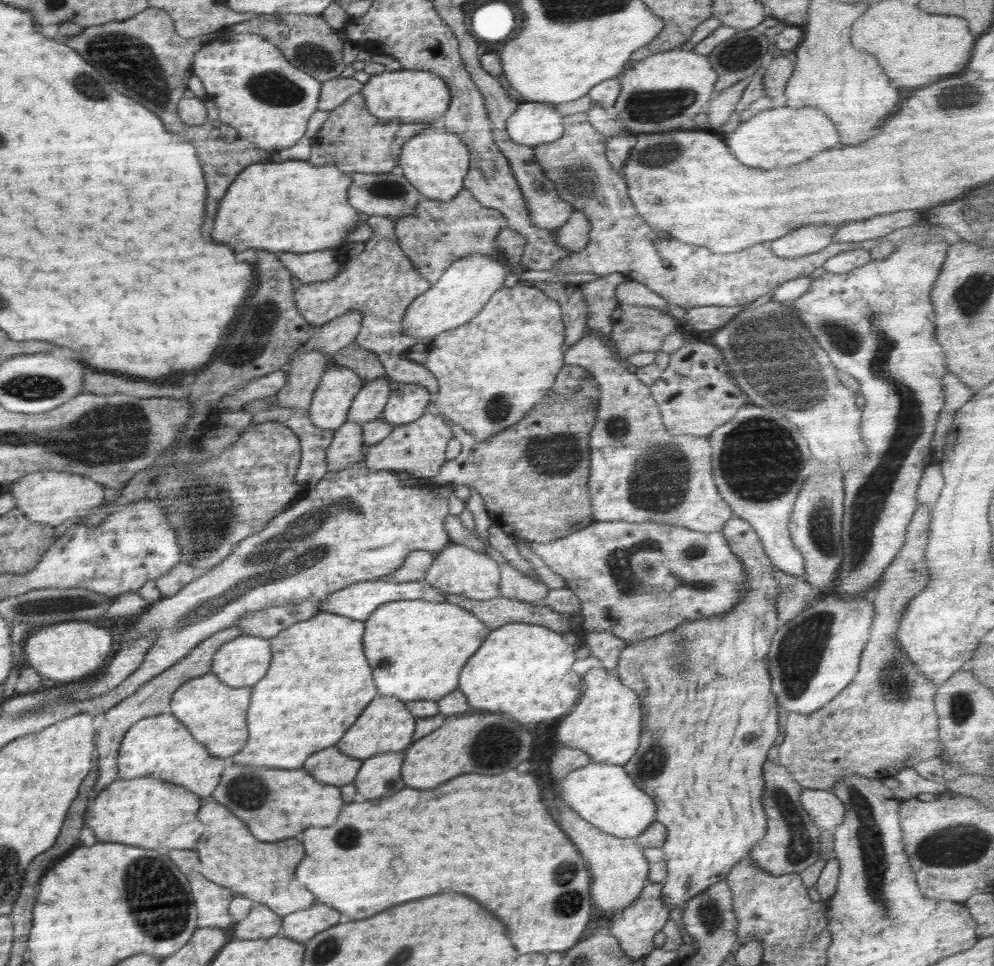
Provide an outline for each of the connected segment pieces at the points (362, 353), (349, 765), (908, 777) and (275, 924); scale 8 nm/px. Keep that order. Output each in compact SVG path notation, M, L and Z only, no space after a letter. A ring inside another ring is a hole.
M350 344L332 356L336 362L356 371L365 382L388 377L375 352Z
M334 746L312 754L303 762L302 768L322 783L341 787L353 782L362 762L362 759L347 756Z
M912 767L897 772L891 780L898 786L893 790L893 793L899 800L916 798L918 794L923 792L928 792L928 794L931 792L936 795L947 790L944 784L922 778Z
M258 906L251 908L250 912L239 920L232 932L234 938L240 940L256 940L270 938L276 936L282 926L283 917L274 914L270 908L266 906Z

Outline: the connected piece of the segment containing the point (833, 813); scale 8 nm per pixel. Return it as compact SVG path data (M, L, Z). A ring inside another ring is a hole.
M805 789L800 802L820 830L834 833L844 819L844 804L831 790Z

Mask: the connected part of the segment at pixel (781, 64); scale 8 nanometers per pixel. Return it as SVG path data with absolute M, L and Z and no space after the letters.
M774 56L773 59L764 68L763 96L774 98L784 93L786 84L792 76L795 67L795 61L792 56Z

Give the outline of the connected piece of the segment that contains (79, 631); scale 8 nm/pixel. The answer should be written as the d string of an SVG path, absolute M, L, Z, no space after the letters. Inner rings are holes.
M64 622L38 630L34 636L28 638L23 650L30 667L34 667L50 684L55 680L71 683L84 674L94 674L96 670L102 670L112 654L112 648L114 640L108 630L90 622Z

